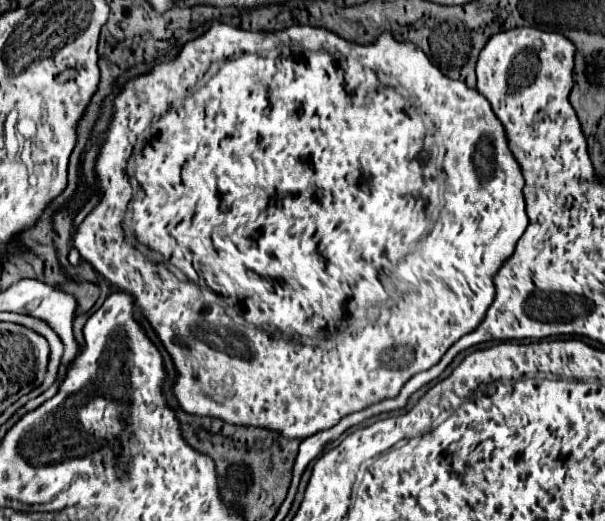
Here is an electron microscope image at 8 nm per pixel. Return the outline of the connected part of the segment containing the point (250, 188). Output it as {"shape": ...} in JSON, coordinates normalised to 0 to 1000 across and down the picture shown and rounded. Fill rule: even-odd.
{"shape":[[[352,42],[352,46],[349,46],[349,50],[345,50],[345,58],[342,58],[342,61],[339,61],[339,65],[332,65],[332,69],[329,69],[329,73],[322,73],[322,77],[316,77],[316,81],[309,81],[309,84],[306,84],[306,88],[302,88],[302,92],[299,92],[299,96],[296,96],[296,100],[293,100],[293,107],[289,107],[289,111],[286,111],[286,115],[279,115],[279,119],[269,119],[269,123],[260,123],[260,127],[256,127],[256,131],[253,131],[253,134],[250,134],[250,138],[243,138],[243,142],[233,142],[233,146],[223,146],[223,150],[213,150],[213,154],[210,154],[210,157],[207,157],[207,165],[203,165],[203,169],[200,169],[200,177],[197,177],[197,180],[193,180],[193,184],[190,184],[190,188],[187,188],[187,223],[183,223],[183,234],[180,234],[180,246],[177,246],[177,261],[174,261],[174,269],[170,269],[170,273],[167,273],[167,284],[164,284],[164,299],[160,299],[160,307],[157,307],[157,338],[160,338],[160,349],[157,349],[157,361],[160,361],[160,372],[164,372],[164,376],[167,376],[167,380],[164,380],[164,392],[160,392],[160,395],[157,395],[157,399],[154,399],[154,403],[150,403],[150,407],[147,407],[147,411],[144,411],[144,415],[140,415],[140,422],[137,422],[137,426],[134,426],[134,430],[131,430],[131,438],[127,438],[127,441],[124,441],[124,445],[121,445],[121,453],[117,453],[117,464],[114,464],[114,468],[117,468],[117,476],[124,476],[124,480],[127,480],[127,484],[131,484],[131,491],[134,491],[134,499],[140,499],[140,503],[147,503],[147,507],[150,507],[150,511],[154,511],[154,514],[157,514],[157,518],[160,518],[160,522],[164,522],[164,526],[167,526],[167,530],[174,530],[174,534],[177,534],[177,537],[180,537],[180,541],[183,541],[183,545],[187,545],[187,549],[190,549],[190,553],[197,553],[197,557],[200,557],[200,560],[210,560],[210,564],[217,564],[217,568],[220,568],[220,576],[223,576],[223,583],[226,583],[226,587],[230,587],[230,591],[233,591],[233,599],[236,599],[236,607],[240,607],[240,614],[243,614],[243,618],[246,618],[246,622],[250,622],[250,626],[253,626],[253,633],[256,633],[256,637],[260,637],[260,645],[263,645],[263,653],[266,653],[266,656],[269,656],[269,664],[273,664],[273,672],[276,672],[276,676],[279,676],[279,679],[283,679],[283,687],[286,687],[286,699],[289,699],[289,710],[293,710],[293,722],[289,722],[289,737],[286,737],[286,756],[289,756],[289,764],[293,764],[293,772],[296,772],[296,779],[299,779],[299,783],[302,783],[302,787],[306,787],[306,791],[309,791],[309,795],[319,795],[319,798],[349,798],[349,802],[362,802],[362,806],[369,806],[369,810],[375,810],[375,814],[385,814],[385,818],[415,818],[415,821],[441,821],[441,825],[451,825],[451,829],[458,829],[458,833],[461,833],[461,837],[468,837],[468,841],[478,841],[478,845],[504,845],[504,841],[511,841],[511,837],[517,837],[517,833],[521,833],[521,829],[531,829],[531,825],[540,825],[540,821],[550,821],[550,818],[554,818],[554,814],[560,814],[560,806],[564,806],[564,802],[567,802],[567,798],[574,798],[574,795],[583,795],[583,791],[593,791],[593,787],[600,787],[600,783],[607,783],[607,779],[613,779],[613,775],[623,775],[623,772],[626,772],[626,768],[636,768],[636,764],[653,764],[653,760],[656,760],[656,756],[660,756],[660,749],[663,749],[663,745],[666,745],[666,741],[669,741],[669,733],[673,733],[673,729],[676,729],[676,726],[679,726],[679,722],[686,722],[686,718],[693,718],[693,714],[702,714],[702,710],[709,710],[709,706],[712,706],[712,702],[716,702],[716,699],[719,699],[719,695],[726,695],[726,691],[729,691],[729,683],[732,683],[732,679],[736,679],[736,676],[739,676],[739,672],[742,672],[742,668],[745,668],[745,664],[749,664],[749,660],[752,660],[752,656],[755,656],[755,653],[759,653],[759,649],[762,649],[762,645],[769,645],[769,641],[775,641],[775,637],[782,637],[782,633],[785,633],[785,630],[788,630],[788,626],[792,626],[792,618],[795,618],[795,614],[798,614],[798,610],[802,610],[802,599],[805,599],[805,591],[808,591],[808,587],[812,587],[812,580],[815,580],[815,568],[818,568],[818,545],[815,545],[815,530],[818,530],[818,526],[821,526],[821,518],[825,518],[825,514],[828,514],[828,511],[831,511],[831,503],[835,503],[835,499],[838,499],[838,495],[845,495],[845,488],[848,488],[848,484],[851,484],[851,468],[855,468],[855,461],[858,461],[858,457],[861,457],[861,449],[864,449],[864,445],[868,445],[868,438],[871,438],[871,430],[874,430],[874,422],[871,422],[871,411],[868,411],[868,388],[864,388],[864,334],[861,334],[861,322],[858,322],[858,311],[855,311],[855,307],[851,307],[851,299],[848,299],[848,292],[845,292],[845,284],[841,284],[841,269],[838,269],[838,257],[835,257],[835,246],[831,246],[831,238],[828,238],[828,230],[825,230],[825,226],[821,226],[821,223],[818,223],[818,219],[815,219],[815,211],[812,211],[812,203],[808,203],[808,196],[805,196],[805,188],[798,188],[798,184],[795,184],[795,180],[792,180],[792,177],[788,177],[788,173],[782,173],[782,169],[775,169],[775,165],[772,165],[772,161],[765,161],[765,157],[759,157],[759,154],[745,154],[745,150],[739,150],[739,146],[732,146],[732,138],[729,138],[729,134],[726,134],[726,131],[722,131],[722,127],[716,127],[716,123],[712,123],[712,115],[709,115],[709,111],[706,111],[706,107],[702,107],[702,104],[699,104],[699,100],[696,100],[696,96],[693,96],[693,92],[689,92],[689,88],[686,88],[686,84],[679,84],[679,81],[656,81],[656,77],[650,77],[650,69],[646,69],[646,65],[643,65],[643,61],[630,61],[630,65],[626,65],[626,69],[623,69],[623,77],[620,77],[620,81],[617,81],[617,84],[607,84],[607,88],[597,88],[597,84],[587,84],[587,81],[574,81],[574,77],[567,77],[567,73],[564,73],[564,69],[557,69],[557,65],[554,65],[554,61],[544,61],[544,58],[537,58],[537,54],[517,54],[517,50],[478,50],[478,54],[471,54],[471,58],[461,58],[461,61],[415,61],[415,58],[398,58],[398,54],[388,54],[388,50],[379,50],[379,46],[365,46],[365,42]],[[345,123],[362,123],[362,127],[359,127],[359,134],[355,134],[355,138],[352,138],[352,142],[349,142],[349,146],[345,146],[345,150],[342,150],[342,157],[339,157],[339,161],[336,161],[336,165],[332,165],[332,169],[329,169],[329,173],[322,173],[322,167],[324,167],[324,161],[326,161],[326,154],[332,154],[332,150],[336,150],[336,146],[339,146],[339,134],[342,134],[342,131],[345,131]],[[217,288],[220,288],[220,342],[223,342],[223,345],[226,345],[226,349],[230,349],[230,357],[233,357],[233,369],[230,369],[230,372],[226,372],[226,376],[223,376],[223,380],[220,380],[220,365],[218,365],[218,359],[217,359],[217,349],[215,349],[215,344],[213,344],[213,340],[212,340],[212,338],[207,338],[207,311],[210,311],[210,303],[213,303],[213,299],[217,299]],[[218,380],[220,380],[220,422],[217,422],[217,430],[213,430],[213,434],[210,434],[210,441],[213,441],[213,445],[217,445],[217,449],[220,449],[220,457],[223,457],[223,464],[226,464],[226,468],[233,468],[233,472],[243,472],[243,476],[250,476],[250,480],[253,480],[253,484],[260,484],[260,488],[266,488],[266,491],[269,491],[269,495],[273,495],[273,499],[279,499],[279,503],[283,503],[283,507],[286,507],[286,511],[293,511],[293,514],[296,514],[296,518],[299,518],[299,522],[302,522],[302,526],[306,526],[306,530],[309,530],[309,537],[312,537],[312,541],[309,541],[309,537],[293,537],[293,534],[289,534],[289,526],[283,526],[283,522],[279,522],[279,514],[273,514],[273,507],[260,507],[260,503],[250,503],[250,499],[246,499],[246,495],[243,495],[243,488],[240,488],[240,480],[236,480],[236,484],[233,484],[233,480],[230,480],[230,476],[223,476],[223,472],[217,472],[217,468],[207,468],[207,453],[203,453],[203,438],[200,438],[200,422],[203,422],[203,418],[207,418],[207,407],[208,407],[208,405],[210,405],[210,395],[212,395],[212,390],[213,390],[213,386],[215,386],[215,384],[217,384],[217,382],[218,382]],[[689,464],[693,464],[693,476],[689,476],[689,488],[686,488],[686,491],[693,491],[693,503],[689,503],[689,507],[693,507],[693,522],[686,522],[686,518],[683,518],[683,534],[673,534],[673,537],[669,537],[669,534],[666,534],[666,530],[663,530],[663,522],[666,522],[666,518],[669,518],[669,516],[666,516],[666,511],[668,511],[668,509],[669,509],[669,491],[673,491],[673,488],[676,488],[676,484],[683,484],[683,480],[686,480],[686,472],[689,472]],[[332,553],[345,553],[345,557],[352,557],[352,560],[355,560],[355,564],[362,564],[362,568],[365,568],[365,572],[369,572],[369,580],[372,580],[372,583],[375,583],[375,587],[382,587],[382,591],[388,591],[388,595],[395,595],[395,603],[402,603],[402,610],[405,610],[405,614],[408,614],[408,618],[412,618],[412,626],[405,626],[405,630],[395,630],[395,626],[392,626],[392,622],[388,622],[388,618],[385,618],[385,614],[382,614],[382,610],[379,610],[379,607],[372,607],[372,595],[369,595],[369,587],[362,587],[362,583],[355,583],[355,587],[339,587],[339,583],[336,583],[336,576],[332,576]],[[630,587],[633,587],[633,591],[640,591],[640,587],[646,587],[646,595],[643,595],[643,599],[646,599],[646,610],[643,610],[643,618],[640,618],[640,622],[636,622],[636,626],[603,626],[603,630],[600,630],[600,633],[593,633],[593,637],[590,637],[590,641],[583,641],[583,645],[574,645],[574,649],[567,649],[567,653],[564,653],[564,656],[560,656],[560,664],[557,664],[557,668],[554,668],[554,672],[544,672],[544,676],[537,676],[537,672],[531,672],[531,668],[511,668],[511,664],[501,664],[501,660],[494,660],[494,649],[504,649],[504,645],[521,645],[521,641],[524,641],[524,637],[531,637],[531,633],[534,633],[534,630],[544,630],[544,626],[547,626],[547,622],[554,622],[554,618],[557,618],[557,614],[560,614],[560,610],[567,610],[567,607],[574,607],[574,603],[580,603],[580,607],[587,607],[587,610],[590,610],[590,614],[600,614],[600,610],[603,610],[603,614],[613,614],[613,610],[620,610],[620,607],[623,607],[623,603],[630,603]],[[431,630],[448,630],[448,633],[458,633],[458,637],[464,637],[464,641],[468,641],[468,645],[441,645],[441,641],[438,641],[438,637],[445,637],[445,633],[431,633]]]}

